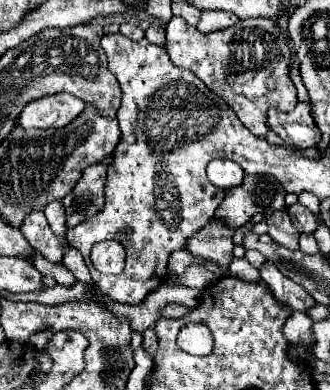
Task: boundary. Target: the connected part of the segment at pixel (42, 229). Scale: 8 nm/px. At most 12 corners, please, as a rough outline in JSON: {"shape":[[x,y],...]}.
{"shape":[[31,212],[21,232],[49,262],[61,262],[67,240],[57,238],[43,212]]}

